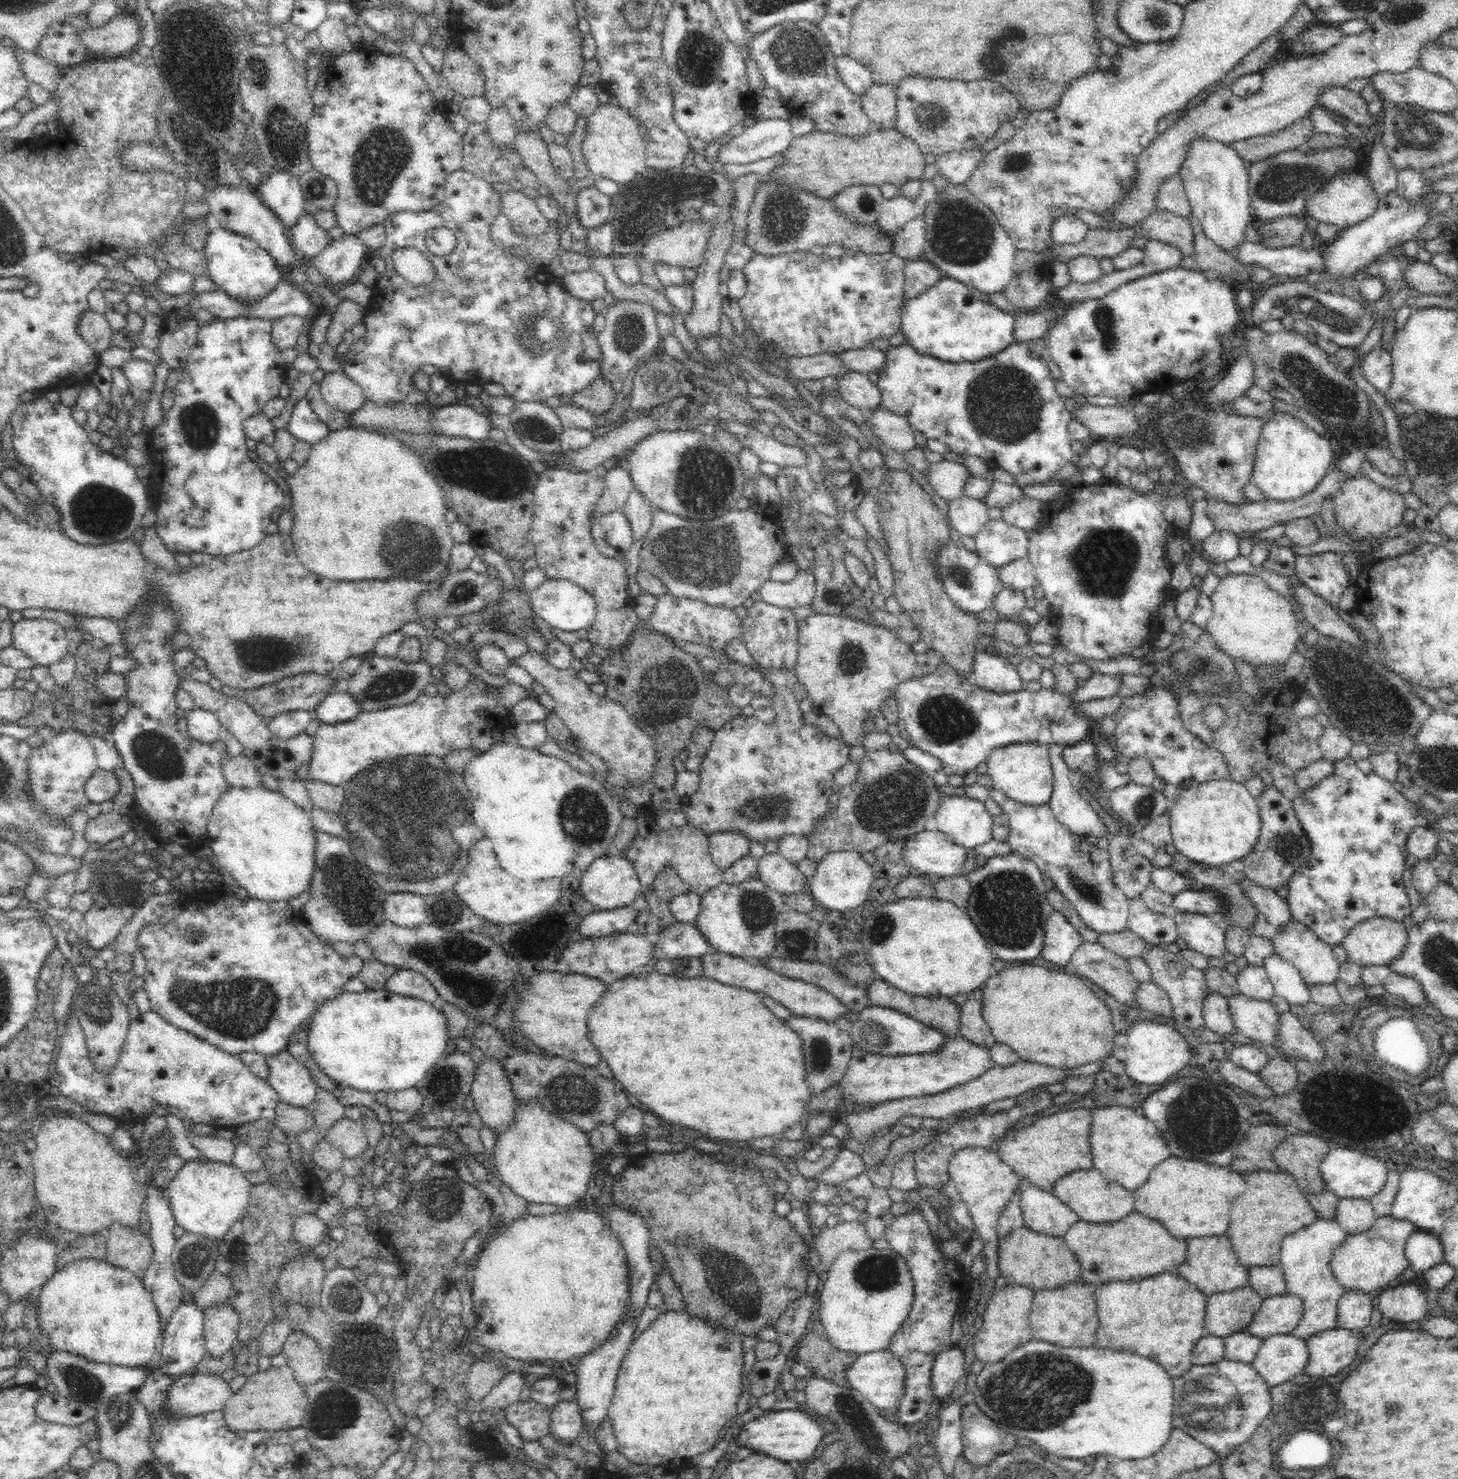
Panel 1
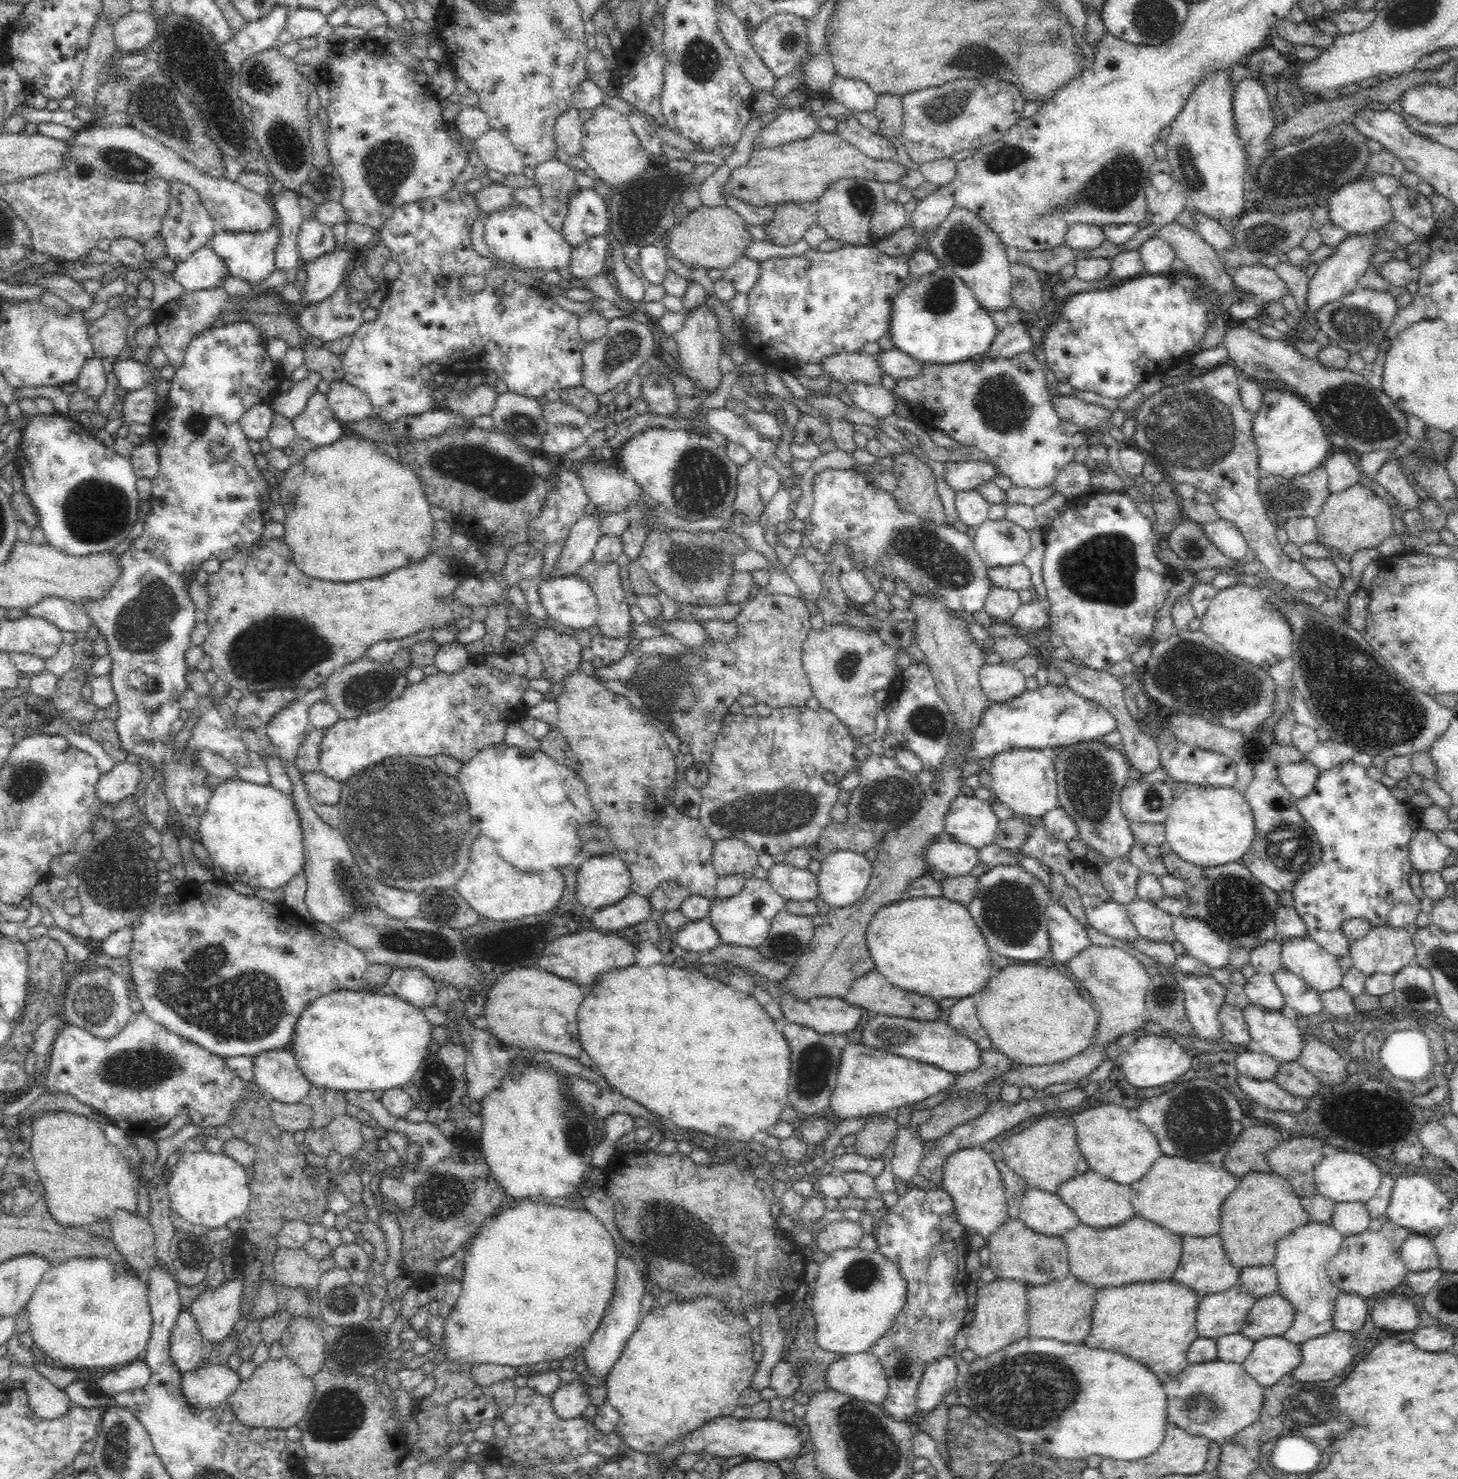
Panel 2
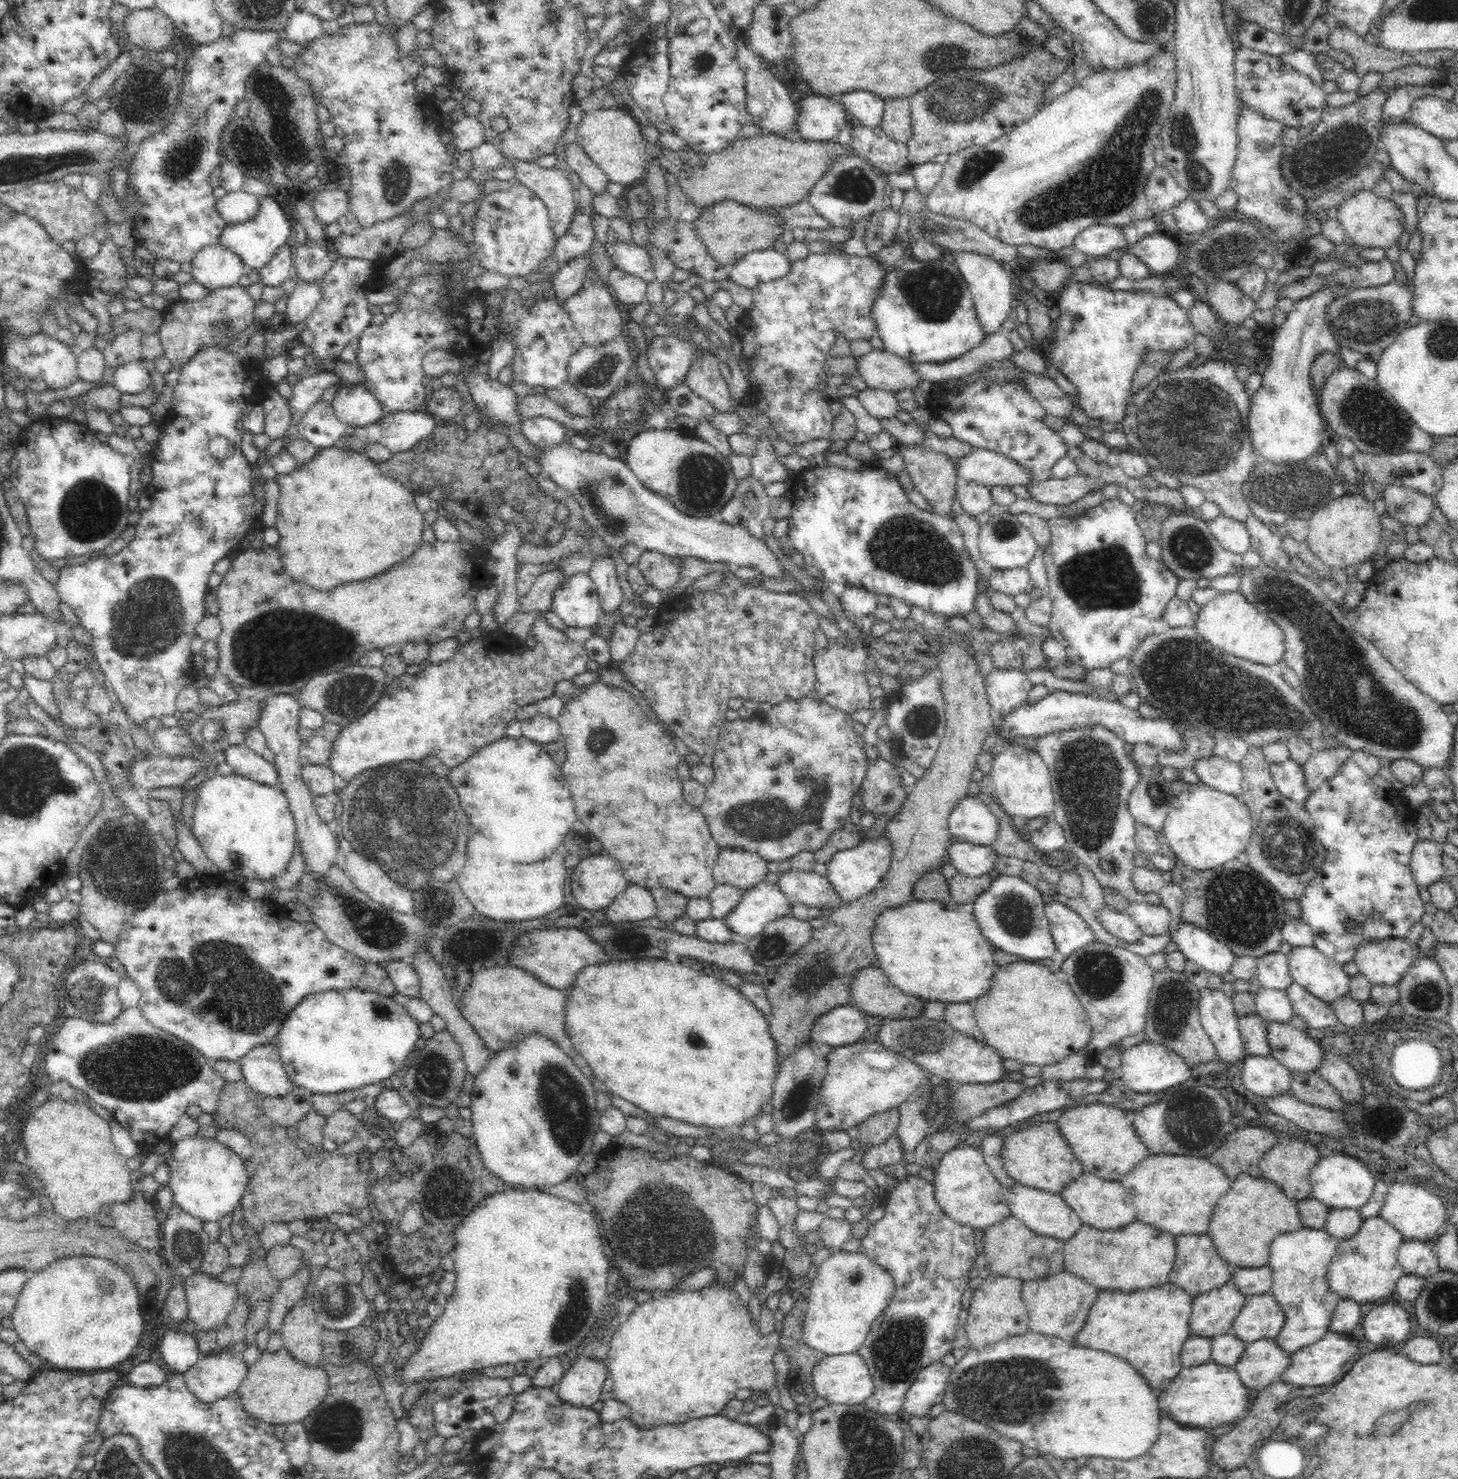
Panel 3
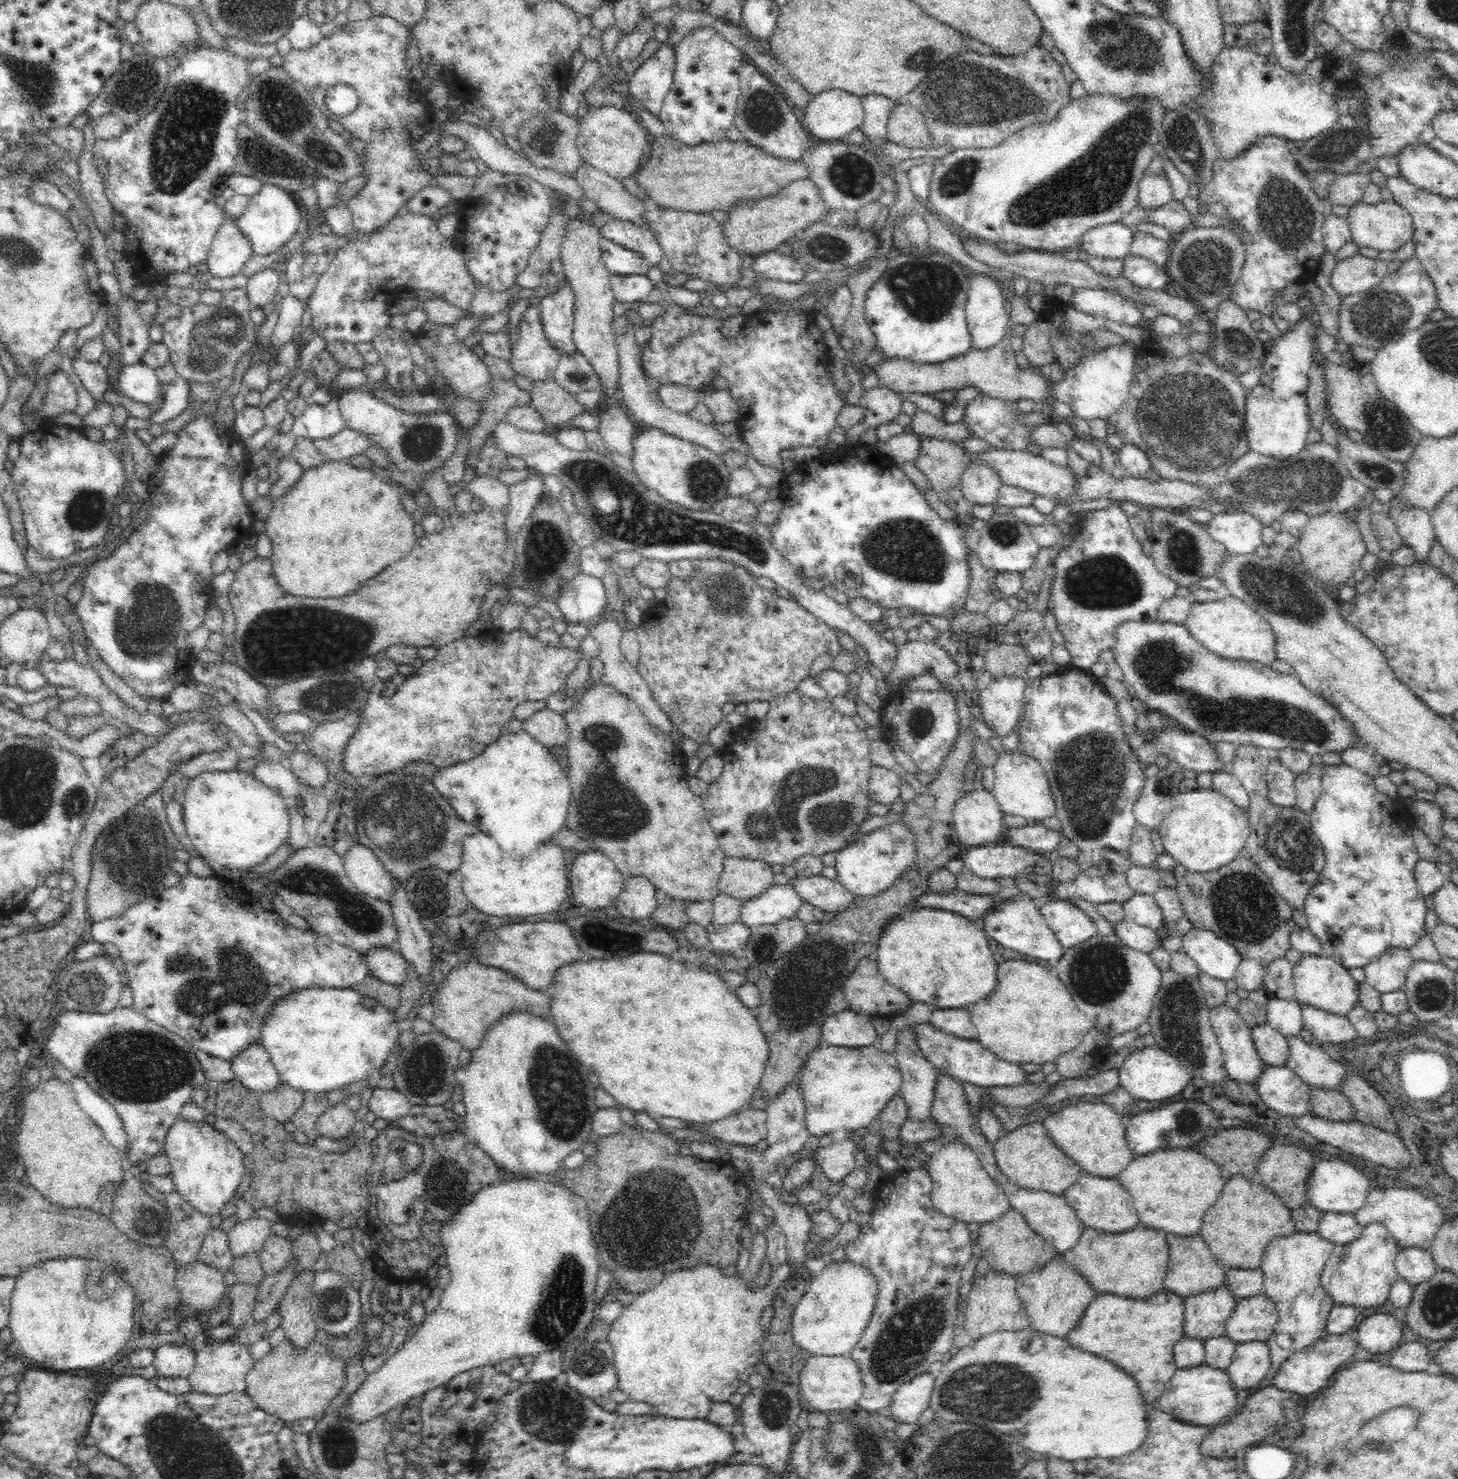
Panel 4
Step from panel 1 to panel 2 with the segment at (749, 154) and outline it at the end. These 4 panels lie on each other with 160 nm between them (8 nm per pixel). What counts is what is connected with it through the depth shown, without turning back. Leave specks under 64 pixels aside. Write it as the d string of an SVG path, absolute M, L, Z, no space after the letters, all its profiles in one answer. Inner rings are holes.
M789 110L780 114L766 127L762 127L755 138L754 146L777 147L784 143L813 136L818 130L818 117L804 110Z

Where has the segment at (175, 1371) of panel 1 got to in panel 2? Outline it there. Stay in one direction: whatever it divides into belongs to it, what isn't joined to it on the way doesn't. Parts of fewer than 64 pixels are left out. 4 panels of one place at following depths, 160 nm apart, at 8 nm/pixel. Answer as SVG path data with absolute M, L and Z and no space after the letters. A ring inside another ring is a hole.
M185 1306L176 1318L170 1339L170 1358L181 1373L202 1365L204 1346L196 1319Z

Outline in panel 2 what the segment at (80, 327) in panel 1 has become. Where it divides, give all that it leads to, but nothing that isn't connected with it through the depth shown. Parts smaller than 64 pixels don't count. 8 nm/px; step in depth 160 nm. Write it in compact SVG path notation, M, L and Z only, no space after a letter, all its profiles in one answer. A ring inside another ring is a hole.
M115 305L94 322L88 323L87 334L95 356L108 358L118 355L126 347L128 318Z

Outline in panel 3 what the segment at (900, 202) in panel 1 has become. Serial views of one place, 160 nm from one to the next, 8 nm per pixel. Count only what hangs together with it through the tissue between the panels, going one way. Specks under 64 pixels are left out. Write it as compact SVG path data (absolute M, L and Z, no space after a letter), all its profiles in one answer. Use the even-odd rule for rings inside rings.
M888 207L870 215L864 237L864 244L869 252L877 253L897 238L900 214L901 211Z

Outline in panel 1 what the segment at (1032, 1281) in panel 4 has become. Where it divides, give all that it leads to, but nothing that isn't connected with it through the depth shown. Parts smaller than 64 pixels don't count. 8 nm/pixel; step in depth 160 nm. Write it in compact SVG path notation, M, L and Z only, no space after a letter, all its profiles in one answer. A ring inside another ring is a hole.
M1075 1282L1055 1289L1035 1290L1029 1323L1036 1340L1050 1342L1062 1348L1094 1346L1098 1330L1094 1286Z

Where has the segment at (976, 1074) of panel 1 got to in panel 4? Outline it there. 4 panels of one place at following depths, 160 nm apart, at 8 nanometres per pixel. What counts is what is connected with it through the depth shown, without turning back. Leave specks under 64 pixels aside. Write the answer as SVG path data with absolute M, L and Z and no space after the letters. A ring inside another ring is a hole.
M822 1044L810 1052L797 1078L798 1089L801 1090L801 1097L805 1102L805 1125L812 1136L818 1137L831 1133L851 1136L858 1128L867 1127L888 1101L901 1093L903 1082L895 1054L878 1050L873 1045L847 1048Z

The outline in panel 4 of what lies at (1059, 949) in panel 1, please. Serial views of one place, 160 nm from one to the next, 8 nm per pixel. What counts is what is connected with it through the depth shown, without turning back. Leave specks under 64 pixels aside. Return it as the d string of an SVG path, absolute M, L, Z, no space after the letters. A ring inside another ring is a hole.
M1046 900L1039 909L1064 951L1098 934L1092 919L1069 901Z

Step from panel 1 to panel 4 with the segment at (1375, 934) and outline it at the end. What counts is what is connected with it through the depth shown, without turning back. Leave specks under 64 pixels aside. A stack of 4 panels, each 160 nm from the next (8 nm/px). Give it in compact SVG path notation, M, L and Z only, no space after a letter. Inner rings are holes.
M1388 948L1382 956L1362 966L1365 982L1381 993L1400 990L1413 961L1408 949Z

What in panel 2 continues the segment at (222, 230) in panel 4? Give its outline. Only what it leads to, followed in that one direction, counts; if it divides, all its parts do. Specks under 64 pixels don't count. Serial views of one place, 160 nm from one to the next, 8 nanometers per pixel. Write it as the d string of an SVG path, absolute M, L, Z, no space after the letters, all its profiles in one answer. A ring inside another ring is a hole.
M203 246L184 262L176 263L170 275L187 293L218 287L222 278L228 276L228 267L210 246Z

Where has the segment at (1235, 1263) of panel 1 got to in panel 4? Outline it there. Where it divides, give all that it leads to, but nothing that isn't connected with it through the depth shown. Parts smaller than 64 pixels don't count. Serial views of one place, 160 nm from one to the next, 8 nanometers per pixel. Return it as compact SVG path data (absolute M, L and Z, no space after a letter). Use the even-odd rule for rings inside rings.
M1167 1234L1166 1238L1169 1244L1170 1258L1167 1268L1168 1274L1163 1282L1164 1289L1171 1290L1182 1297L1188 1297L1205 1293L1205 1290L1225 1284L1226 1268L1216 1260L1212 1251L1208 1250L1208 1245L1202 1236L1199 1234L1190 1236Z

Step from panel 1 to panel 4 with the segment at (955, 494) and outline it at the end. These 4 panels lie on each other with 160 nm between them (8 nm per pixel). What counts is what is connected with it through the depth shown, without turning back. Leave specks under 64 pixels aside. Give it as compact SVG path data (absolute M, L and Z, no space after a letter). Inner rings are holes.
M989 449L982 451L974 454L974 461L978 459L984 463L990 463L990 466L994 467L1002 485L1017 486L1018 488L1028 490L1038 496L1045 496L1054 501L1058 498L1074 496L1076 479L1075 474L1072 473L1072 469L1068 465L1060 467L1039 455L1012 449Z

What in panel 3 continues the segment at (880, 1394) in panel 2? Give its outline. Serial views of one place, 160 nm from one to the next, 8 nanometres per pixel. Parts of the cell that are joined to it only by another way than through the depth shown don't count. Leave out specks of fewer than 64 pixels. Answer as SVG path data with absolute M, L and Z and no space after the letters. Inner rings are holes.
M858 1353L825 1355L813 1366L812 1380L817 1396L836 1404L859 1405L873 1395L872 1375Z

